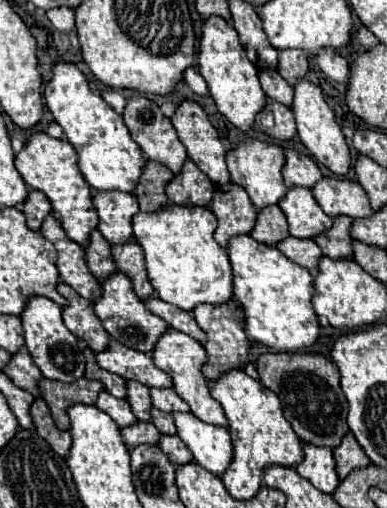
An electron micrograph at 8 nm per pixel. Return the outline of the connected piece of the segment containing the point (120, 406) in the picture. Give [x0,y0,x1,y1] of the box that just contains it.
[95,391,137,429]

